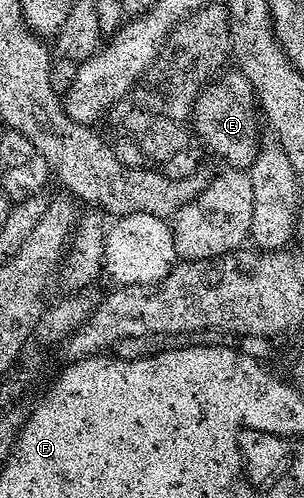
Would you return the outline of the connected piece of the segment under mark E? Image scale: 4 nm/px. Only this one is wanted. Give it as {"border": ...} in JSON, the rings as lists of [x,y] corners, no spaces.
{"border":[[[236,67],[226,68],[217,74],[204,89],[201,90],[199,96],[193,104],[193,112],[191,114],[192,132],[201,136],[201,141],[218,157],[224,164],[231,169],[239,169],[248,171],[255,163],[255,155],[261,146],[262,134],[257,133],[257,115],[259,119],[259,104],[257,97],[253,94],[251,83],[247,83],[247,75],[243,75],[240,69]]]}

